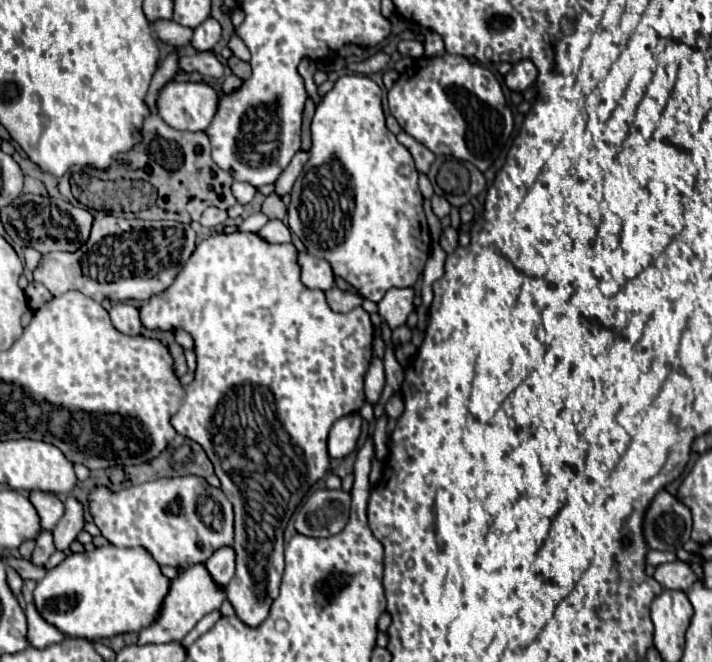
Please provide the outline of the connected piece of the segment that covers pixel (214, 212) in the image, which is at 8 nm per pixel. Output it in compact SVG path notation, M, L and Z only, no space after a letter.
M208 207L208 209L204 211L200 223L202 223L204 227L216 227L216 225L222 225L222 223L226 221L226 217L228 217L226 211L222 211L222 209L218 209L218 207Z

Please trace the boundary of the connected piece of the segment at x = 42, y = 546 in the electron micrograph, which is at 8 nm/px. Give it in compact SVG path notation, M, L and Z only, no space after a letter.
M42 531L40 537L36 539L36 549L34 549L32 561L34 561L36 565L44 565L54 551L56 551L56 547L54 547L52 533L50 533L50 531Z

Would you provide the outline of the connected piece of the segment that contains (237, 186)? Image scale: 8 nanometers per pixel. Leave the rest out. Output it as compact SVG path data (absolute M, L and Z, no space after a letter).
M234 181L234 185L232 185L232 193L234 193L234 197L238 199L238 203L246 205L246 203L250 203L250 201L252 201L252 197L256 195L256 189L254 189L250 183Z

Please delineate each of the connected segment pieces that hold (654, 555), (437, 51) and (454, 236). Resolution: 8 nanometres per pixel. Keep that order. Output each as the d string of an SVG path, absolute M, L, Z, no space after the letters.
M650 551L648 557L646 557L648 565L654 565L654 567L658 567L658 565L662 565L662 563L676 561L676 559L678 559L676 553L668 553L668 551Z
M426 31L424 33L424 55L434 57L434 55L444 55L444 53L446 53L446 49L444 49L442 37L434 31Z
M448 227L444 229L442 237L440 237L440 245L446 253L452 253L456 247L458 247L458 231L454 227Z

